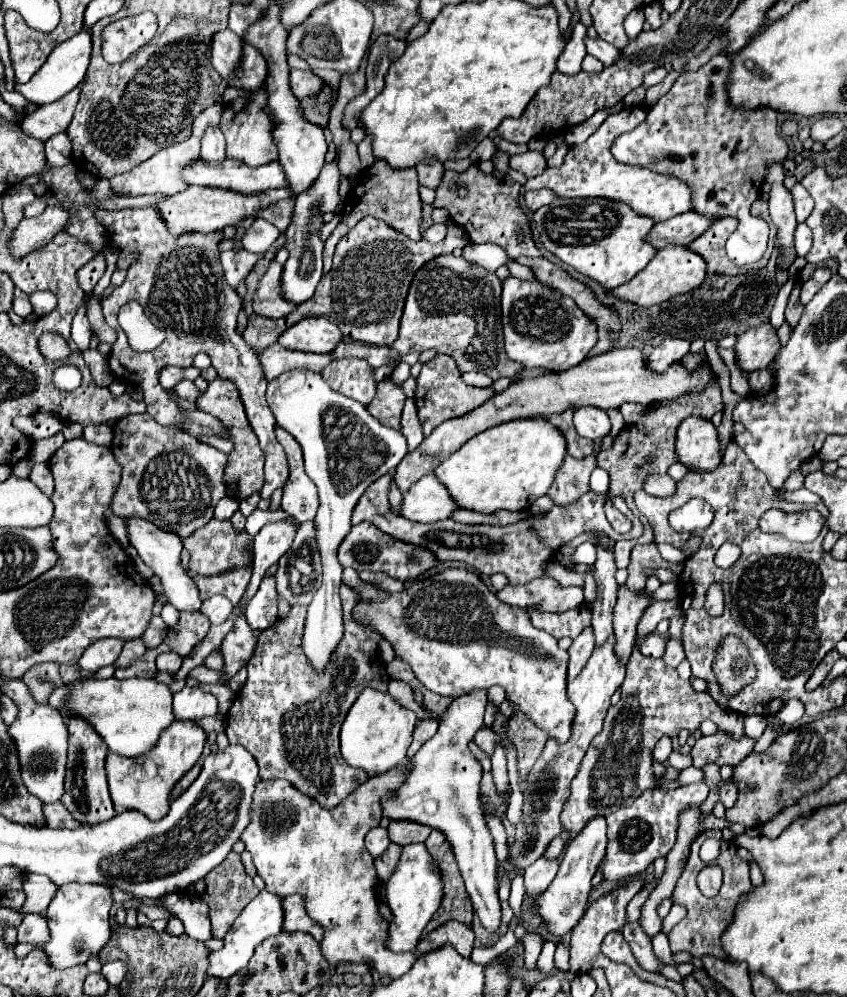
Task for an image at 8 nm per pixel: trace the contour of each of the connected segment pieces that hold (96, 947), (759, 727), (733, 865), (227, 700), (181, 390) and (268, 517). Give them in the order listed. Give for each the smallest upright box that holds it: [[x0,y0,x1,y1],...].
[[43,884,113,968],[745,714,765,740],[667,830,751,958],[200,683,235,714],[175,380,203,402],[245,508,289,534]]

